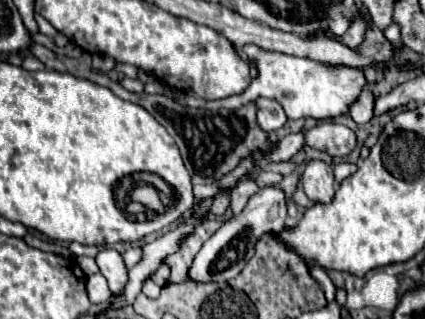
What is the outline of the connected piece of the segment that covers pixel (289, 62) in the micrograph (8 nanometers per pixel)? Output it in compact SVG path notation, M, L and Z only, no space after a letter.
M246 44L243 51L248 54L250 60L256 62L258 66L258 78L250 82L250 86L242 94L228 96L224 100L202 100L192 94L184 96L174 96L180 106L188 108L208 108L208 110L218 110L218 108L228 108L236 110L260 96L274 98L282 104L286 110L288 118L336 118L348 112L350 104L356 102L356 98L362 94L362 90L368 88L368 80L360 68L348 68L348 66L330 66L330 64L320 64L310 58L296 58L280 52L266 52L256 48L254 44Z

